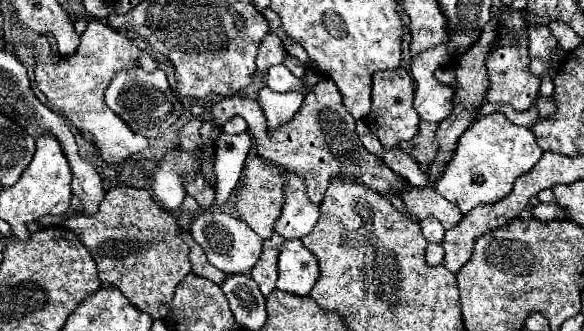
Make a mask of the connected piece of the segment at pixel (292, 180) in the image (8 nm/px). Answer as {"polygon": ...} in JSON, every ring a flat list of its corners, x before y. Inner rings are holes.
{"polygon":[[264,159,268,165,276,167,284,179,284,207,280,217,274,221,274,231,284,239,302,239,312,231,318,221,320,209,310,201,304,177,294,171,286,171,278,163]]}

